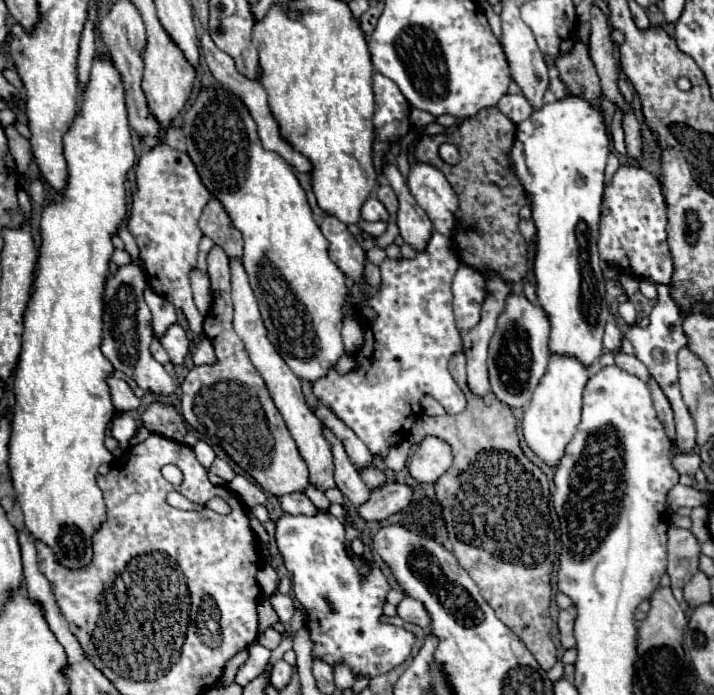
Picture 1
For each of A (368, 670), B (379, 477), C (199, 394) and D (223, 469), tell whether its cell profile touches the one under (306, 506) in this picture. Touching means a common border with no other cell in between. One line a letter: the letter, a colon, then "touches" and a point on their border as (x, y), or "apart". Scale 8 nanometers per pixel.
A: touches (303, 514)
B: apart
C: touches (291, 492)
D: apart

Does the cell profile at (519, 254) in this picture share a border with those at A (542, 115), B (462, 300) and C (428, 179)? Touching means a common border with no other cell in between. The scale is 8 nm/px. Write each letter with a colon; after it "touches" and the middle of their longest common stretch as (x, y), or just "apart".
A: touches (511, 160)
B: touches (472, 267)
C: touches (452, 188)

